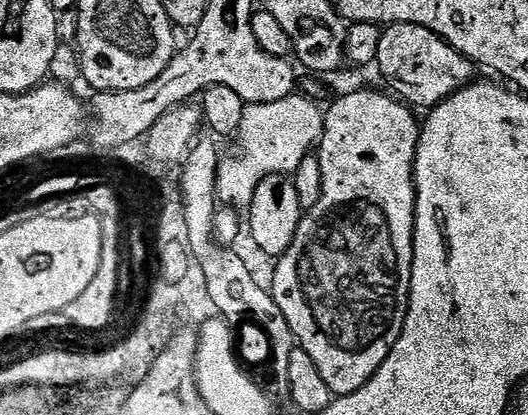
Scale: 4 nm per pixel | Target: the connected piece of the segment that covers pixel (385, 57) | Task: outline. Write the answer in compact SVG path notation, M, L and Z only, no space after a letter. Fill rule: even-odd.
M412 23L383 28L376 69L382 72L383 79L391 85L389 88L405 104L418 111L429 111L441 101L448 100L452 94L460 92L465 85L475 80L476 72L474 62L460 55L460 51L451 47L443 37L428 31L428 27Z

